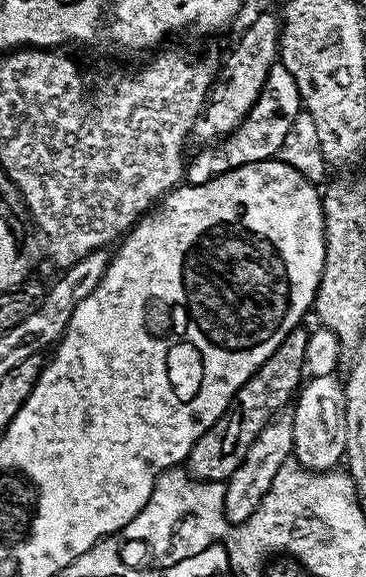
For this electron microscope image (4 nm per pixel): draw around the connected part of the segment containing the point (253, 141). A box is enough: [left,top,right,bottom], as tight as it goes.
[186,63,301,184]

